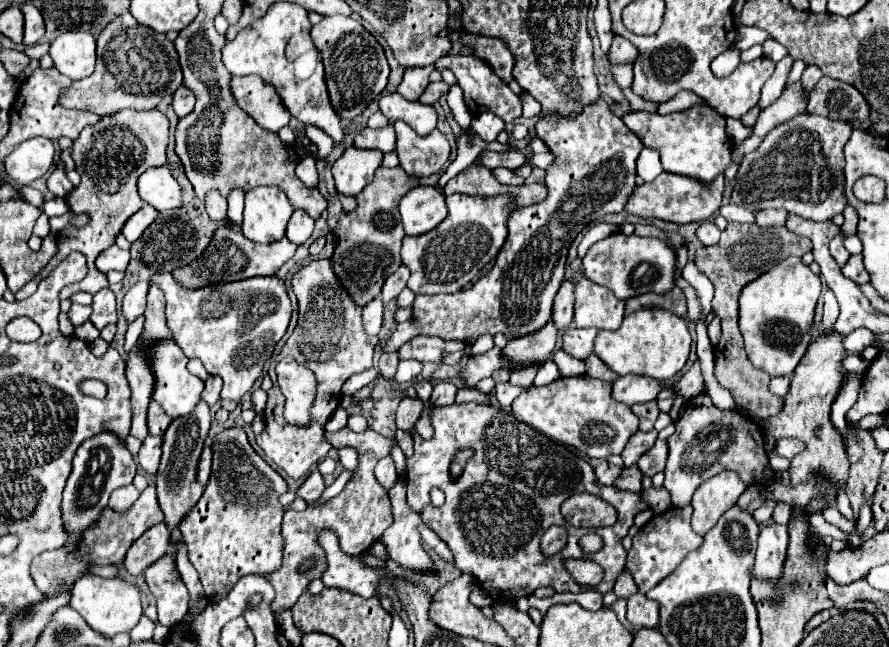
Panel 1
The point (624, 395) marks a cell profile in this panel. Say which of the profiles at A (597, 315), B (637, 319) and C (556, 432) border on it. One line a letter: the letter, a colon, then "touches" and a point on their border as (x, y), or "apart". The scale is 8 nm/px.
A: apart
B: touches (642, 375)
C: touches (617, 399)

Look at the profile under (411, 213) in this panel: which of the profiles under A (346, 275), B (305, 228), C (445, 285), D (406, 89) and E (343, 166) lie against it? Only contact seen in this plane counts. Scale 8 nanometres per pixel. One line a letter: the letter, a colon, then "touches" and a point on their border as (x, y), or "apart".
A: touches (399, 211)
B: apart
C: touches (437, 225)
D: apart
E: apart

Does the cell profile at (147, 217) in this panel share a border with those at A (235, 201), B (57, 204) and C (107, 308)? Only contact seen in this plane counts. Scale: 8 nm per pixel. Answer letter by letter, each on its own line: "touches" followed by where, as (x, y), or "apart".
A: apart
B: apart
C: apart

